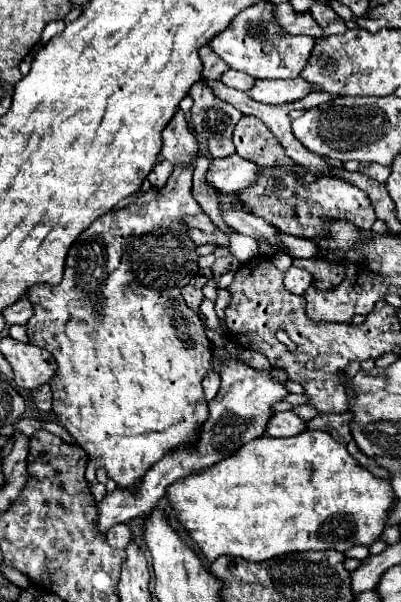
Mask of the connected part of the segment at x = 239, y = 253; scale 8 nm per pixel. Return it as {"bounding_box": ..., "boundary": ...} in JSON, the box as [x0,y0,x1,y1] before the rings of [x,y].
{"bounding_box":[230,232,260,262],"boundary":[[[236,232],[230,234],[230,252],[240,262],[246,262],[246,260],[260,256],[258,242],[254,238],[248,238],[248,236],[242,236],[242,234],[236,234]]]}

